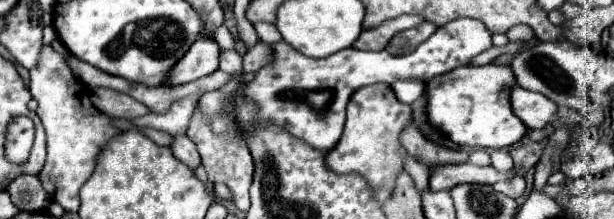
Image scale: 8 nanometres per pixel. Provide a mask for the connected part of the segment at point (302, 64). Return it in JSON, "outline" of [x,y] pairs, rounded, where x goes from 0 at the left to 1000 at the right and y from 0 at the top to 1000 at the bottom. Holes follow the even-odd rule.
{"outline":[[[746,82],[720,128],[713,128],[697,183],[691,183],[674,237],[638,256],[629,228],[622,237],[593,237],[580,219],[554,228],[528,274],[502,265],[466,192],[446,201],[446,274],[430,301],[420,338],[414,338],[410,374],[397,393],[404,447],[410,447],[423,484],[423,548],[443,548],[453,575],[463,575],[472,612],[482,612],[505,667],[521,685],[541,685],[557,621],[560,557],[564,557],[564,475],[577,411],[609,374],[638,384],[645,365],[668,365],[681,356],[697,384],[704,356],[726,338],[746,301],[759,301],[772,256],[785,247],[801,210],[801,155],[782,91],[769,82]],[[537,411],[537,457],[524,502],[511,502],[498,447],[489,429]]]}

